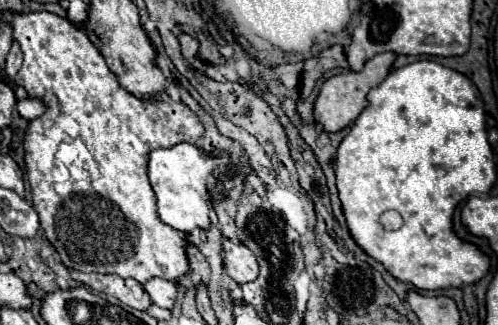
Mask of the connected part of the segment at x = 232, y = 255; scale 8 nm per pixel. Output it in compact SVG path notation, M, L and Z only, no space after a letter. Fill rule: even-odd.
M224 239L224 269L236 283L250 283L258 277L258 261L242 243Z

